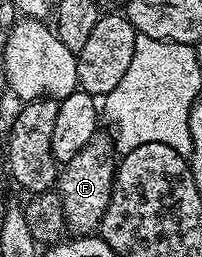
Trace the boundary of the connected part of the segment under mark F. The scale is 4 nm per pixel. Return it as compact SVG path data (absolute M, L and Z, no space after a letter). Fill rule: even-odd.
M97 134L81 150L81 154L62 165L57 181L57 191L64 208L66 231L71 234L91 234L96 231L109 206L117 167L116 145L110 135Z

